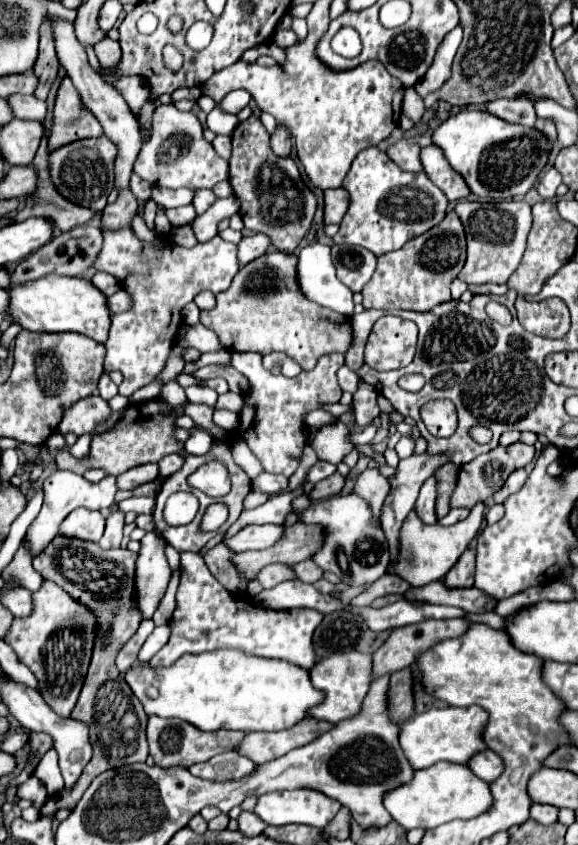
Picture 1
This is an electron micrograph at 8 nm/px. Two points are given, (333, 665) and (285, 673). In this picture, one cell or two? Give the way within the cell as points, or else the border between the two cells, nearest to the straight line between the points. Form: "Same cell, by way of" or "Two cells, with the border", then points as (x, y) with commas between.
Two cells, with the border (309, 671), (314, 688), (317, 691), (322, 691), (324, 695), (321, 704), (315, 705), (315, 708), (310, 710), (311, 717)

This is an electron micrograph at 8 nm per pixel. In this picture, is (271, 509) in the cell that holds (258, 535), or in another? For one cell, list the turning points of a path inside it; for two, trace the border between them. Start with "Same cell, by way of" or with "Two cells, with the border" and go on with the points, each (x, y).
Two cells, with the border (225, 541), (234, 537), (237, 532), (242, 530), (242, 528), (245, 528), (246, 526), (252, 524), (262, 525), (272, 523), (283, 525)

